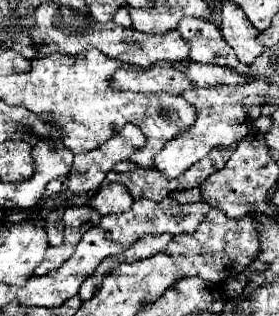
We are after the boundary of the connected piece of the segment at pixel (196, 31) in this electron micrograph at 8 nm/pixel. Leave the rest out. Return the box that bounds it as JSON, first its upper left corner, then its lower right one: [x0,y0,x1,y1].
[176,17,246,71]

